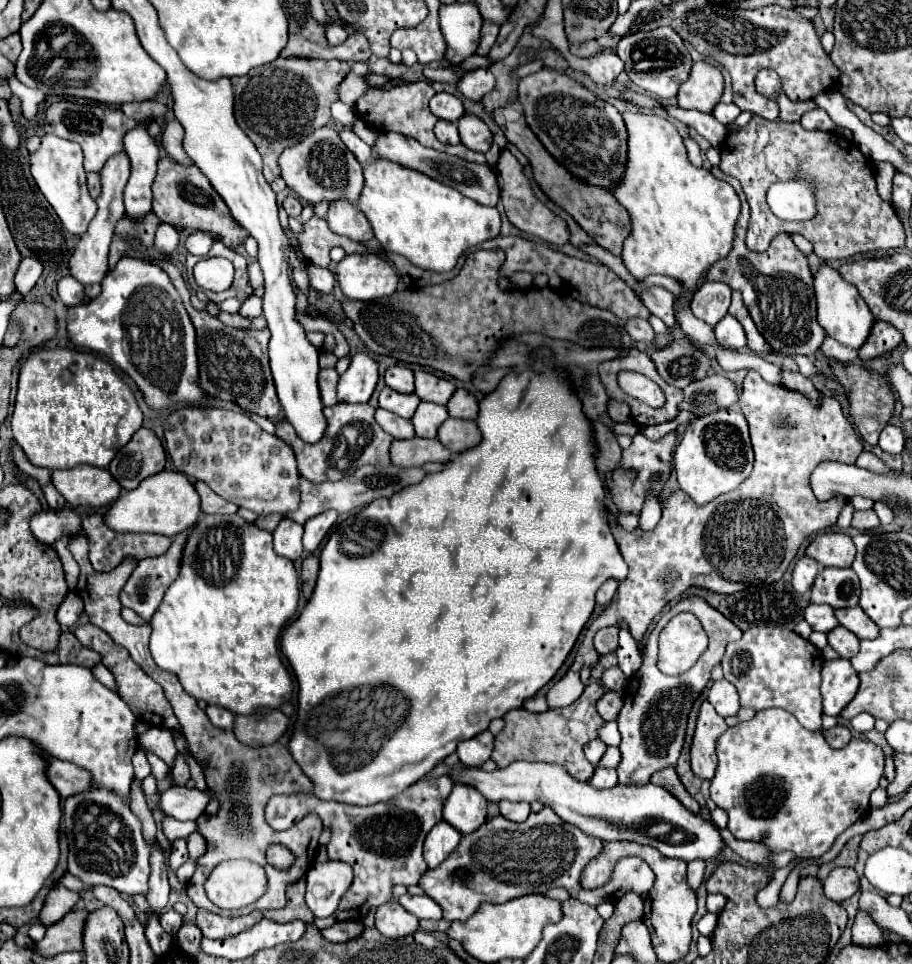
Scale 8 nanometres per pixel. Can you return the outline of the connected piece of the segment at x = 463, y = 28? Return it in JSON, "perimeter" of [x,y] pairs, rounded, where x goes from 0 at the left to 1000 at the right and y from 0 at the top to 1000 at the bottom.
{"perimeter":[[[498,1],[493,5],[482,5],[482,30],[489,43],[487,63],[493,67],[504,67],[509,61],[522,55],[526,45],[529,18],[522,3]]]}

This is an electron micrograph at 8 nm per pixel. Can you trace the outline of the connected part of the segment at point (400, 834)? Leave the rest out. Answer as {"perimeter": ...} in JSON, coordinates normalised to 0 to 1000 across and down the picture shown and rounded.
{"perimeter":[[[489,806],[461,808],[456,814],[447,816],[443,823],[434,825],[430,831],[412,833],[404,837],[379,835],[371,831],[353,831],[342,823],[320,823],[303,825],[292,835],[292,852],[300,860],[316,860],[338,843],[346,843],[355,858],[362,862],[360,889],[377,893],[388,901],[388,914],[377,926],[371,945],[355,955],[344,955],[349,964],[362,962],[368,955],[390,953],[397,955],[404,943],[412,943],[430,933],[432,918],[458,918],[461,910],[467,906],[469,897],[463,889],[463,874],[469,862],[485,852],[485,835],[496,821],[498,810]]]}

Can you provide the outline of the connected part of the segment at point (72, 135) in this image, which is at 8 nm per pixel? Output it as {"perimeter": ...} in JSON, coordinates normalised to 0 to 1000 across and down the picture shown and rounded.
{"perimeter":[[[59,105],[48,117],[48,136],[70,142],[75,146],[83,146],[92,157],[92,175],[96,179],[99,177],[107,179],[114,173],[114,167],[123,163],[123,159],[136,157],[134,144],[147,130],[149,126],[138,121],[132,113],[110,111],[110,109],[90,109],[81,105]]]}

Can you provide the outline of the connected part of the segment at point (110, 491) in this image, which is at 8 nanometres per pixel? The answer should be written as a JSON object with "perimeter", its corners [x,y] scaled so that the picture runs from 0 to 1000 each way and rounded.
{"perimeter":[[[99,482],[61,487],[57,489],[57,501],[79,526],[114,526],[127,520],[132,513],[129,499],[116,487],[105,487]]]}

